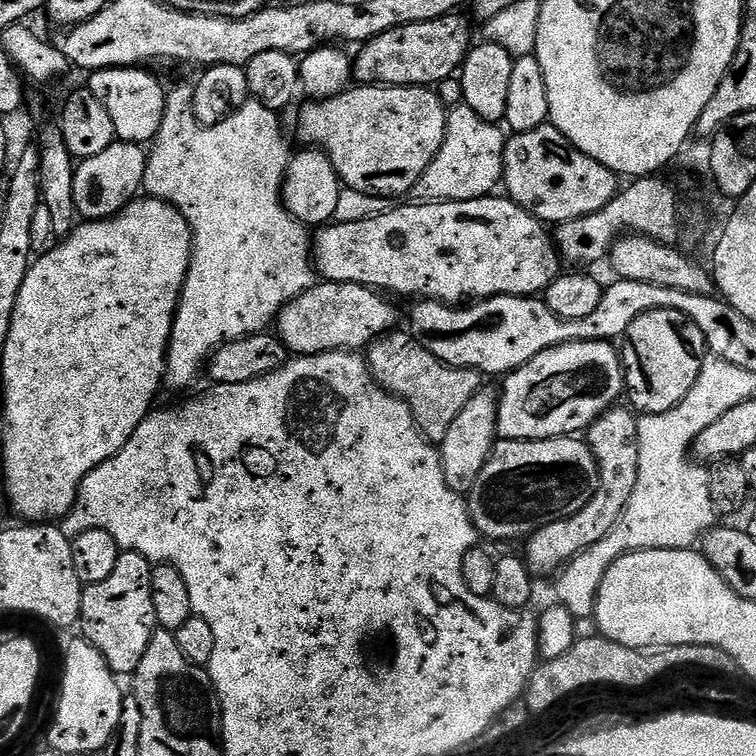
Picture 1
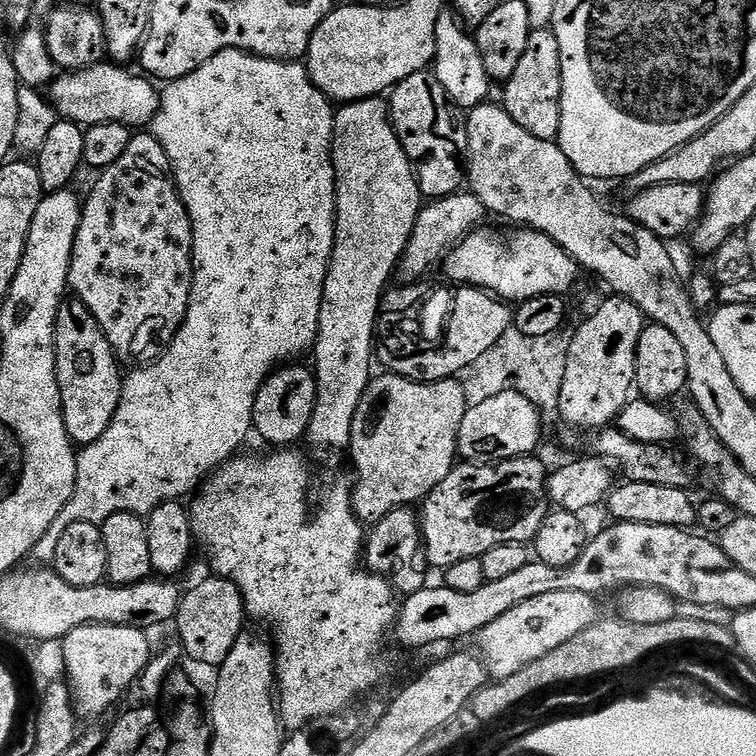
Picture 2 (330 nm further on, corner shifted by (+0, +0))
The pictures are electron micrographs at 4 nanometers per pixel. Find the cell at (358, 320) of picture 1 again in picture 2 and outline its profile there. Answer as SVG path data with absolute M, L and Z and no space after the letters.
M457 287L452 302L453 310L448 316L448 339L443 349L416 352L412 342L390 341L384 351L374 352L379 367L381 364L384 367L381 369L387 370L393 376L405 376L423 384L450 380L459 377L460 372L466 369L470 362L477 361L490 346L498 342L508 328L513 327L513 309L483 288Z

